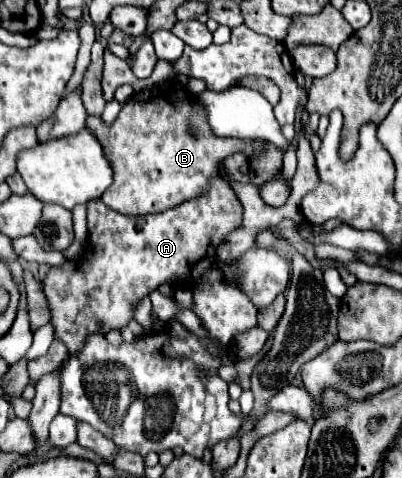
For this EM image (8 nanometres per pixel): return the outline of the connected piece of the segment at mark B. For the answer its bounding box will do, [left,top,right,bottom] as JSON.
[87,80,263,216]

